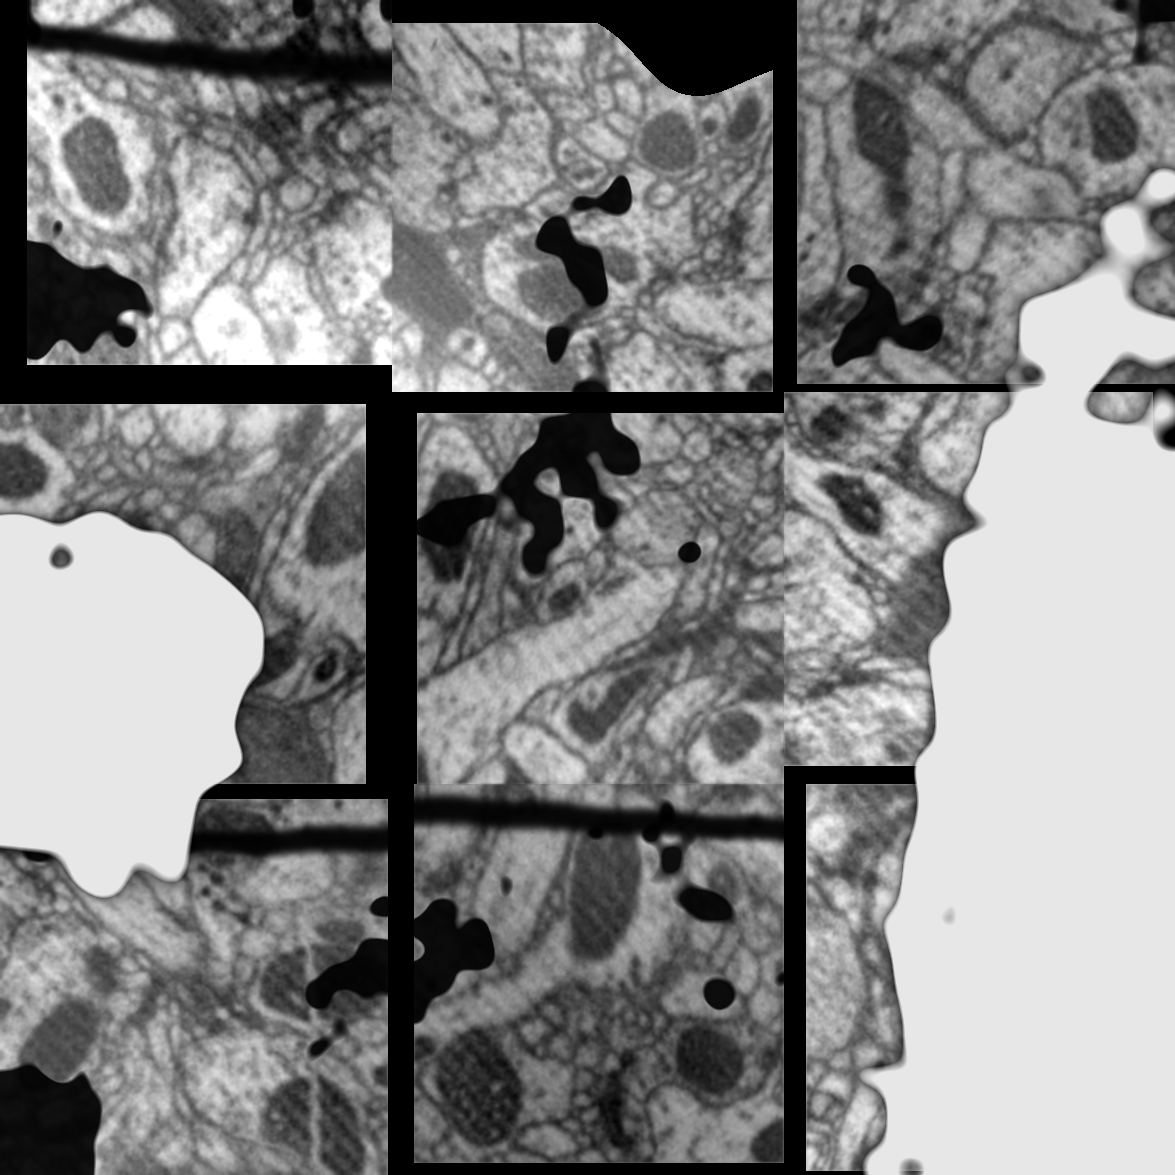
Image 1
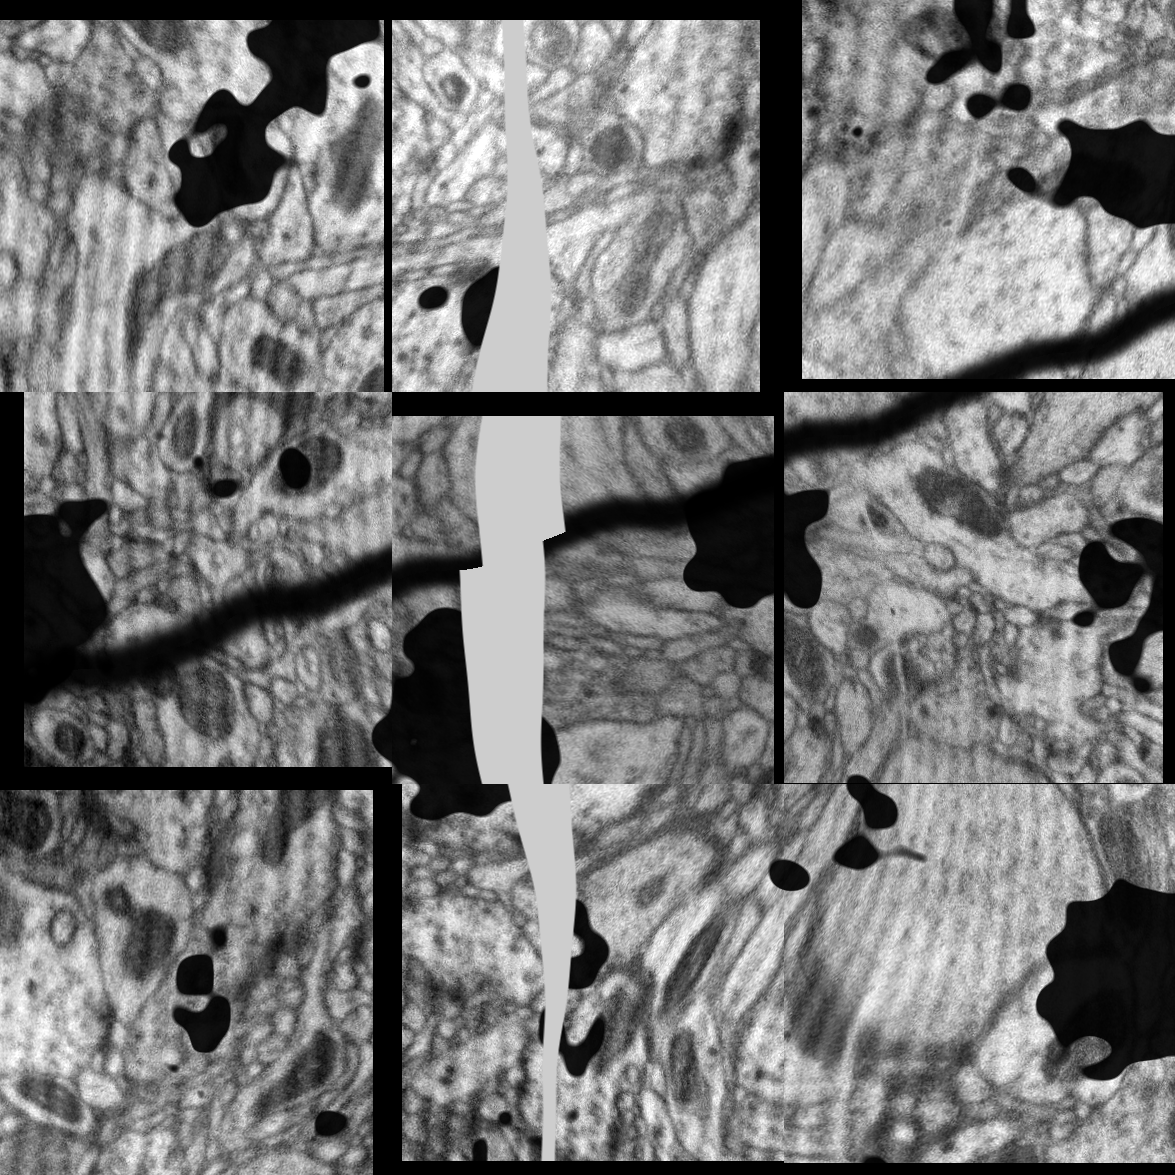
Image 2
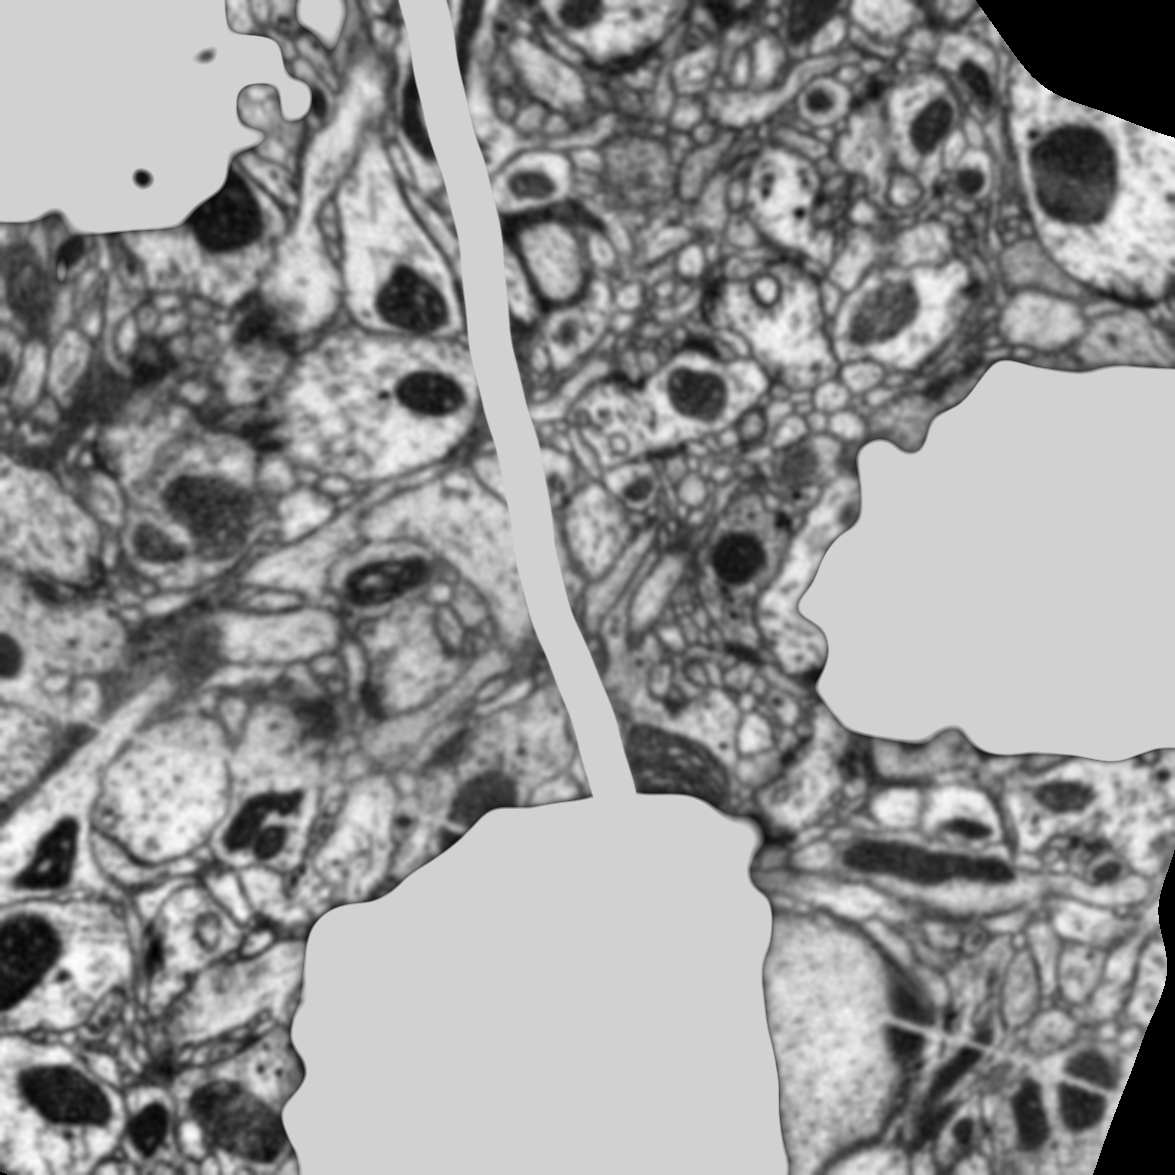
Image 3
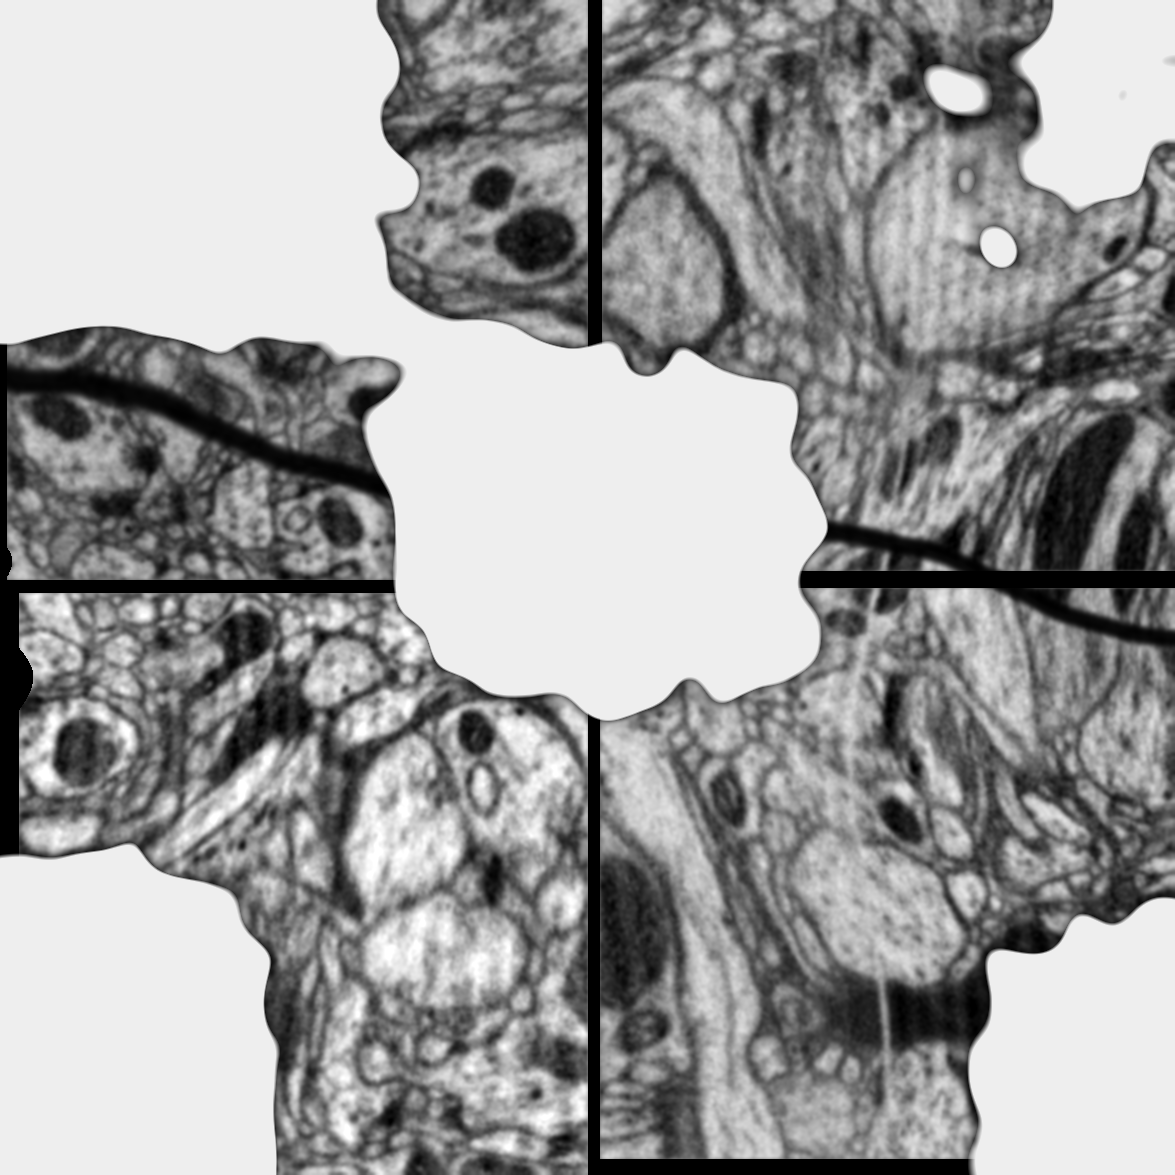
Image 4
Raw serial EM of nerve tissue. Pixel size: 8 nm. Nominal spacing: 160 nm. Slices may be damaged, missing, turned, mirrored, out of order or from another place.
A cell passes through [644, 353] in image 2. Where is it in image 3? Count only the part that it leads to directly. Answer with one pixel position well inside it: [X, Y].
[306, 513]

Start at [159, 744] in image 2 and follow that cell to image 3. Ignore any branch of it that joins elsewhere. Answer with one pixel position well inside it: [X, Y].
[927, 241]

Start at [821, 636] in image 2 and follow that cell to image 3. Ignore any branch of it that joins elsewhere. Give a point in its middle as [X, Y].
[549, 797]

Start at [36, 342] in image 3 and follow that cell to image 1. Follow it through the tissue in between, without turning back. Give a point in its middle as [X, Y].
[600, 140]

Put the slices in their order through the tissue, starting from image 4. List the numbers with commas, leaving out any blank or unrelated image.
4, 1, 3, 2

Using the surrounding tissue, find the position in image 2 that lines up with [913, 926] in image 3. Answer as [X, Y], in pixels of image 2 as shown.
[761, 1018]

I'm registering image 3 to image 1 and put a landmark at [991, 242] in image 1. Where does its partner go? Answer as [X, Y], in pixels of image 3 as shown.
[1051, 810]

